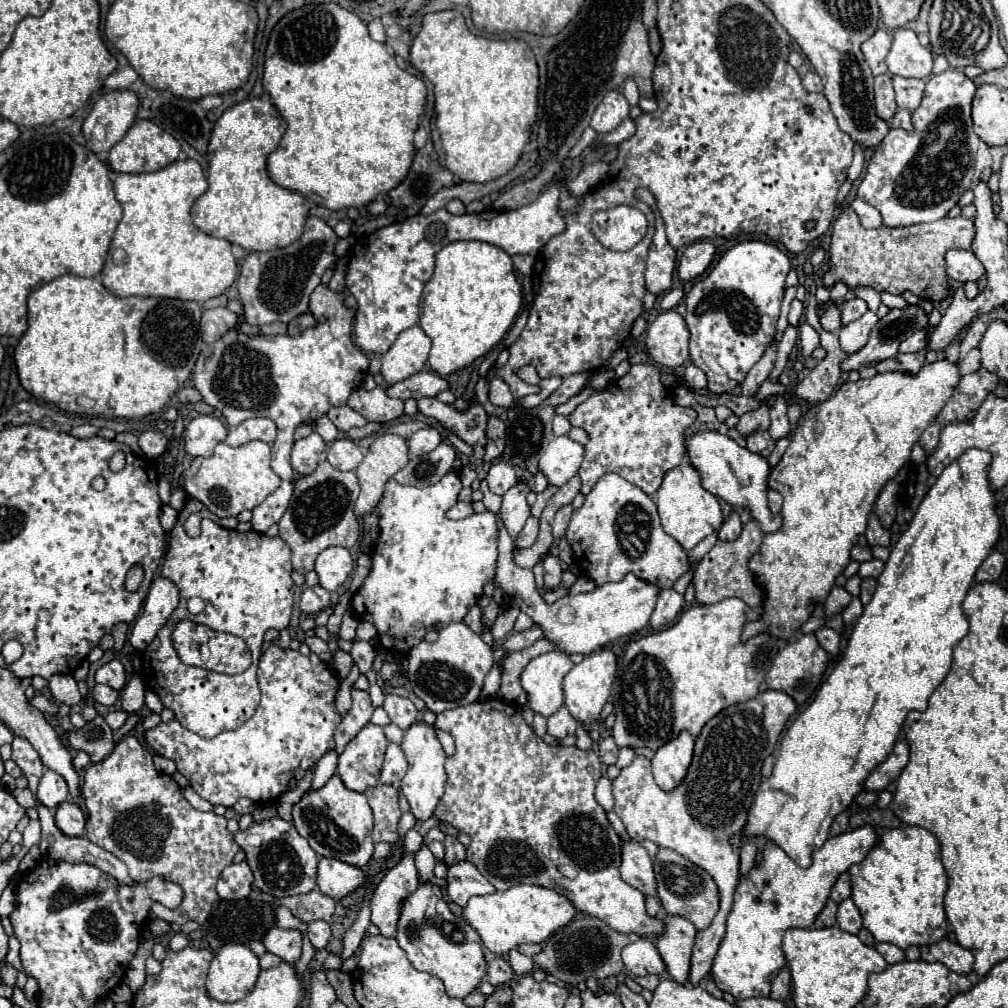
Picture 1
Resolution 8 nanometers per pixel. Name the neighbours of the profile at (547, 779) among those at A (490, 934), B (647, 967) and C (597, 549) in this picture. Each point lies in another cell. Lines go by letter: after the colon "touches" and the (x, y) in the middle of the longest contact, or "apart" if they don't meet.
A: touches (542, 886)
B: touches (646, 937)
C: apart

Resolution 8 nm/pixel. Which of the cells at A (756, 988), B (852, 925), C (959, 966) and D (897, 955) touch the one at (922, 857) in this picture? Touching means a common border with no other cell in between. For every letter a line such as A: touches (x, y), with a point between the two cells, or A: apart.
A: touches (866, 854)
B: touches (858, 909)
C: touches (933, 942)
D: touches (891, 944)

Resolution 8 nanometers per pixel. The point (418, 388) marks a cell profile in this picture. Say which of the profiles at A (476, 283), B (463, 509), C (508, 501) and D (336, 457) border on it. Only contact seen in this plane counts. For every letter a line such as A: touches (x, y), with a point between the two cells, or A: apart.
A: touches (435, 372)
B: apart
C: apart
D: apart

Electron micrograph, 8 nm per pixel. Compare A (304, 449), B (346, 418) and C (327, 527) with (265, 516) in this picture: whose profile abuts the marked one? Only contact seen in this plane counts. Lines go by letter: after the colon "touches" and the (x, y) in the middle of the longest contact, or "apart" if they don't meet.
A: touches (290, 460)
B: touches (335, 406)
C: touches (289, 499)

